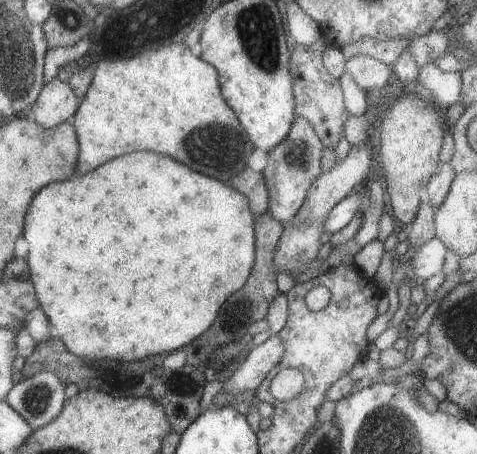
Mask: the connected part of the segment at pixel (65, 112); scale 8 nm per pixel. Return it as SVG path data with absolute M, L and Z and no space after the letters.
M55 76L43 84L29 117L41 127L52 128L74 115L80 101L71 86Z

